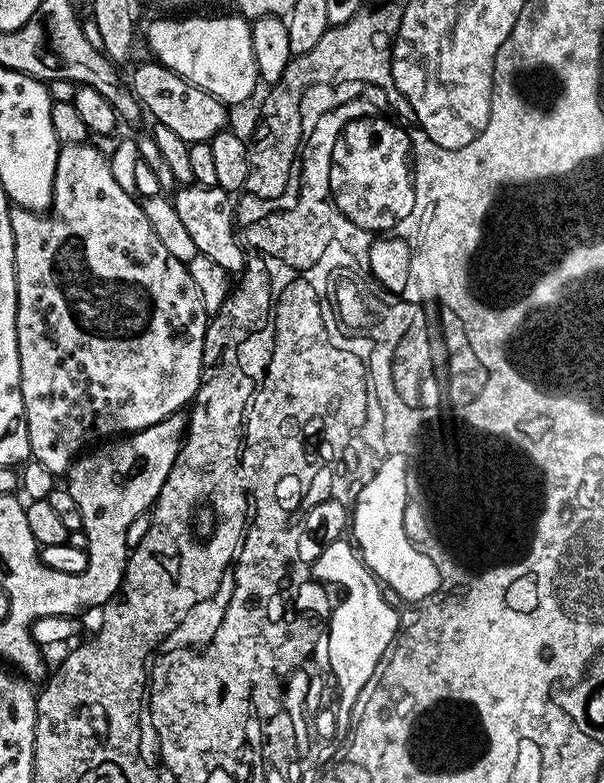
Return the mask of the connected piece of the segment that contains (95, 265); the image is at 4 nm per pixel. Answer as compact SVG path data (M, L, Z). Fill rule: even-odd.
M92 142L66 144L61 147L54 170L50 211L42 218L39 212L13 207L10 211L10 230L14 234L16 337L20 389L26 430L30 438L31 459L44 466L55 478L60 478L67 468L69 471L73 467L74 461L85 449L95 445L101 438L141 432L146 426L154 426L154 422L162 422L162 418L173 416L175 412L191 405L196 399L196 391L200 389L202 373L206 368L204 335L208 329L210 315L203 308L198 286L194 284L189 272L189 265L174 258L174 254L170 254L170 250L162 246L158 234L154 234L154 226L150 226L150 221L146 218L143 203L138 202L135 195L125 192L121 186L118 186L111 173L109 157L105 154L103 156Z

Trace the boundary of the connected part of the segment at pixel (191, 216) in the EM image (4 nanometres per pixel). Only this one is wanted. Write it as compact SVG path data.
M184 186L175 193L174 203L197 253L218 263L229 274L244 271L246 253L234 227L234 200L229 193L217 187Z

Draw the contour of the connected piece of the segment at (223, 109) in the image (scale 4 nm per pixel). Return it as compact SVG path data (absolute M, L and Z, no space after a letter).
M159 62L140 64L132 72L130 87L139 102L141 109L153 117L155 123L174 130L178 138L182 138L190 146L210 142L219 132L225 131L229 109L218 98L214 98L206 90L191 84L177 72L172 72Z

